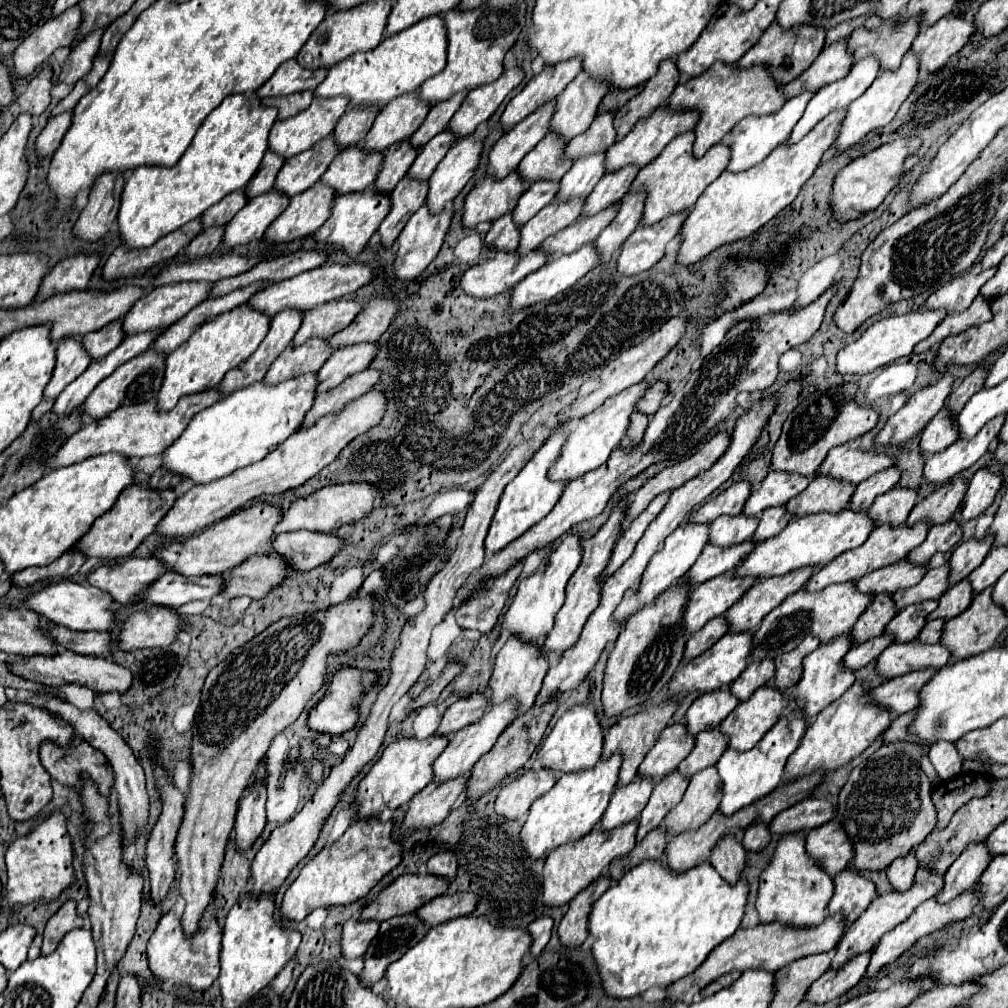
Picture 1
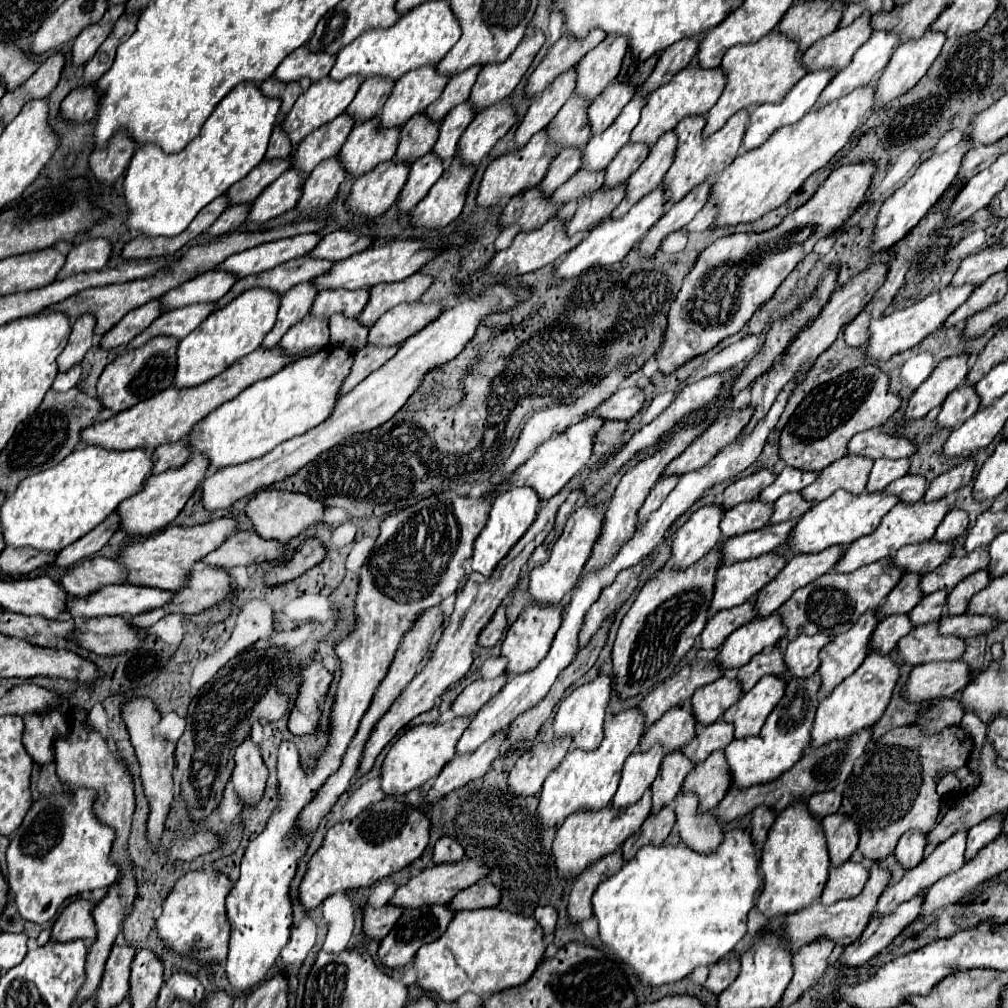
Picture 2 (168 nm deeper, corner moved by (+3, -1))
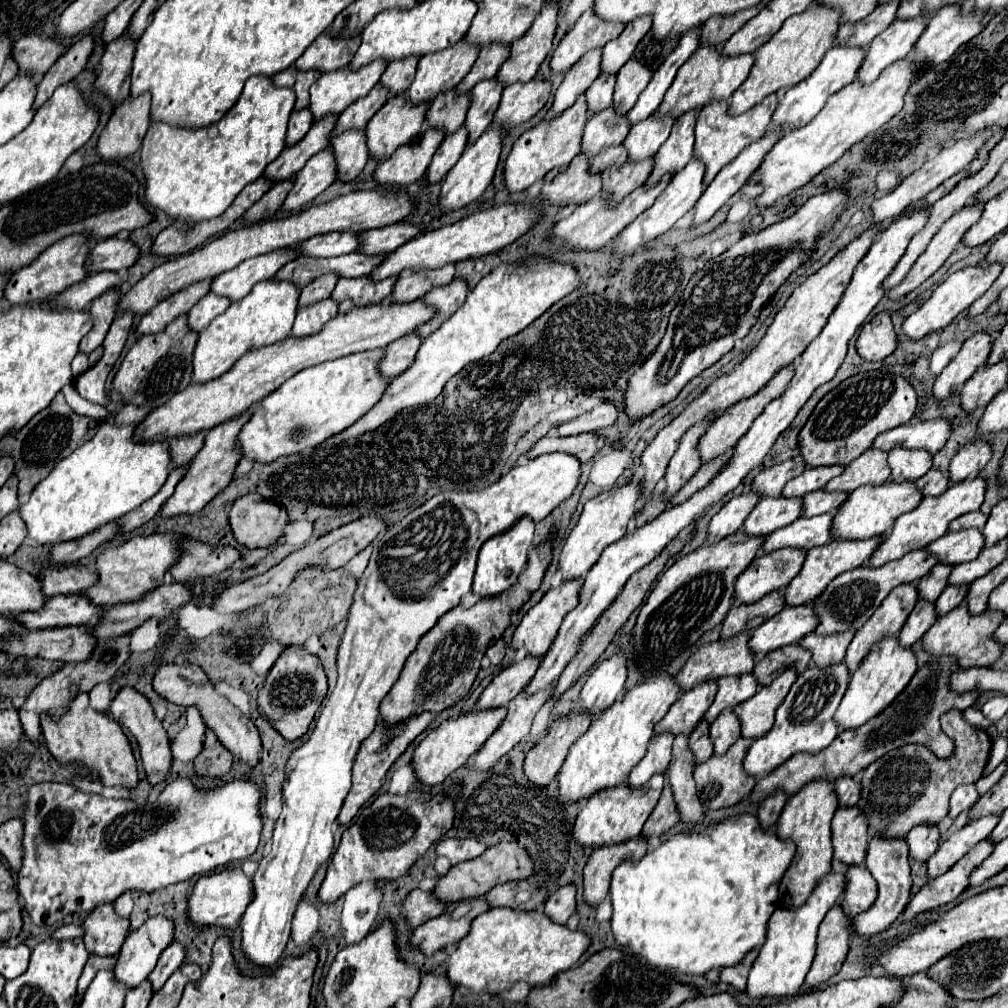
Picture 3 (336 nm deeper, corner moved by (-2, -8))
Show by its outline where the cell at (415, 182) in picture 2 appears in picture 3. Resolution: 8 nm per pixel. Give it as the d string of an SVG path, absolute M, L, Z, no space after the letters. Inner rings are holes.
M462 126L458 132L450 134L442 140L442 144L438 146L438 150L426 170L426 180L430 184L442 182L442 178L448 174L448 170L458 162L464 148L466 148L466 128Z

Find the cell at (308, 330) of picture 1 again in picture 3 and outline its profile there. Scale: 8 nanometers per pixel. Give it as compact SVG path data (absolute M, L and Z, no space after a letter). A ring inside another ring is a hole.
M362 276L362 278L342 278L342 280L338 280L338 284L332 292L332 300L336 304L340 304L348 298L358 308L378 304L386 296L390 296L394 282L396 282L396 278L386 278L382 282L370 282L366 276Z

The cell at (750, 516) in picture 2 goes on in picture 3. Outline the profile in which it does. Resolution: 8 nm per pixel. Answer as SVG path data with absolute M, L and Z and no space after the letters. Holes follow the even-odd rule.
M762 498L750 516L744 520L742 532L746 536L768 536L770 532L794 522L800 516L802 498Z

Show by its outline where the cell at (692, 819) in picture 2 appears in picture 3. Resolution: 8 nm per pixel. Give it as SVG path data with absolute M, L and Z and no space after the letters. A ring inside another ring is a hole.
M678 736L672 748L672 762L670 762L670 776L668 782L674 792L674 800L680 812L680 820L684 824L700 824L704 820L704 808L696 796L696 784L692 778L694 760L688 752L688 738Z

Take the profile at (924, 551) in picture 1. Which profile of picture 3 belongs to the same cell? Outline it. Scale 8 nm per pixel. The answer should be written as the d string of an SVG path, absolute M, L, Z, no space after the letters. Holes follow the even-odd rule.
M976 510L976 512L970 512L970 514L964 514L962 518L956 518L950 526L948 526L948 532L956 532L956 530L964 530L964 528L982 528L984 524L986 524L986 520L988 520L988 516L986 514L982 514L980 510Z

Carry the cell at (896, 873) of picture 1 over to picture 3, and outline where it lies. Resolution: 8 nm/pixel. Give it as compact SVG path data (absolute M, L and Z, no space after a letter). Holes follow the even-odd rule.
M916 826L908 832L906 842L910 848L910 858L918 862L926 862L938 850L938 828L936 826Z

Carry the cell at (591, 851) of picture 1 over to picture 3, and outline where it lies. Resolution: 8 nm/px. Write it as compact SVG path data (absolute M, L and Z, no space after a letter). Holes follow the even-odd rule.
M656 774L650 778L650 782L638 790L630 790L628 784L622 784L622 788L612 788L598 792L588 798L586 806L580 808L574 824L574 842L578 846L586 848L604 848L604 846L614 846L624 840L630 840L634 836L640 836L644 822L652 814L664 786L664 776Z

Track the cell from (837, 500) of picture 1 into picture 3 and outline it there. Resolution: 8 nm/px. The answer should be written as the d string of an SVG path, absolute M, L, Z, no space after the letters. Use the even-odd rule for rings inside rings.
M870 448L868 452L864 452L862 456L852 460L852 464L846 466L840 476L830 480L824 486L824 490L830 490L830 492L836 492L836 490L854 492L856 488L866 486L866 484L880 486L890 476L890 466L886 462L886 456L888 456L886 452Z

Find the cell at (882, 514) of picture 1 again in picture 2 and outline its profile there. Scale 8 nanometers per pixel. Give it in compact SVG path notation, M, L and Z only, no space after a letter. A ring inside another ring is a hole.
M905 475L897 481L893 481L889 487L887 487L887 493L893 493L897 495L901 501L905 503L913 503L917 499L923 499L927 487L925 487L925 477L923 475Z

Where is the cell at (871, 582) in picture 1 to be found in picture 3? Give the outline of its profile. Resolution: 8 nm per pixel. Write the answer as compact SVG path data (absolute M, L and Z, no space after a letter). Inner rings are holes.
M976 528L960 530L960 532L948 532L940 540L930 542L924 550L926 554L938 556L940 564L956 566L962 562L974 560L984 546L984 536Z

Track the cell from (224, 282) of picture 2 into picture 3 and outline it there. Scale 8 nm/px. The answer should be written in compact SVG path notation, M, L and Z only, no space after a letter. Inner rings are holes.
M282 248L270 254L244 260L236 268L216 276L210 282L210 292L226 296L230 302L238 302L252 290L254 284L270 280L278 272L278 268L282 268L290 260L294 260L294 252L290 248Z

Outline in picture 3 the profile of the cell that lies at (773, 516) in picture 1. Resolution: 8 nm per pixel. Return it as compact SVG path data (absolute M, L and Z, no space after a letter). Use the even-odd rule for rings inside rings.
M826 490L810 492L802 498L802 516L832 512L846 500L846 496L848 496L846 492L826 492Z

